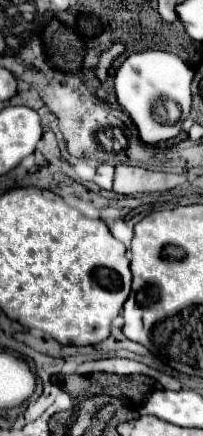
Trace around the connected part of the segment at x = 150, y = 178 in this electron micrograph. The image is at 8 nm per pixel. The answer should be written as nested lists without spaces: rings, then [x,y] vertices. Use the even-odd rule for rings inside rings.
[[[127,164],[115,166],[115,182],[113,190],[117,194],[143,194],[143,192],[163,192],[171,190],[187,180],[185,174],[165,174],[151,172],[145,168],[135,168]]]

